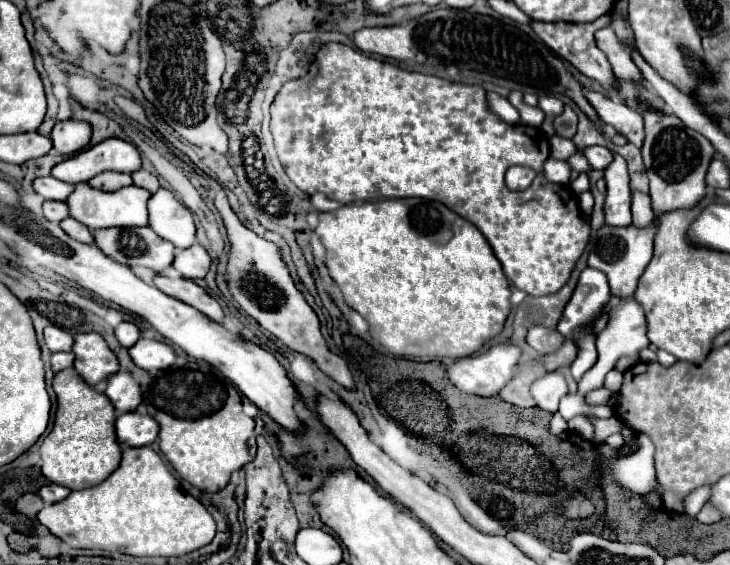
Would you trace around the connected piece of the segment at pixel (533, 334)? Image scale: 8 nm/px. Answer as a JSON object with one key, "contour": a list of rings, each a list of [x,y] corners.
{"contour":[[[531,327],[527,333],[527,343],[539,353],[551,353],[563,343],[563,335],[557,329],[547,329],[547,327]]]}

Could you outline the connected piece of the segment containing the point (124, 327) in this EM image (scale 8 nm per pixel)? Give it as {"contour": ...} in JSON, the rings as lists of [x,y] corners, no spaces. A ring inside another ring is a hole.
{"contour":[[[121,323],[121,325],[115,329],[115,335],[117,335],[117,341],[119,341],[123,347],[135,345],[137,339],[141,337],[137,325],[133,325],[133,323]]]}

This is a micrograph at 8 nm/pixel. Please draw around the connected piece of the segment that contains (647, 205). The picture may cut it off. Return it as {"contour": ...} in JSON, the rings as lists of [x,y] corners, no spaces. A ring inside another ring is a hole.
{"contour":[[[633,191],[631,199],[631,213],[633,213],[633,225],[635,227],[647,227],[653,221],[653,211],[651,211],[651,199],[647,193]]]}

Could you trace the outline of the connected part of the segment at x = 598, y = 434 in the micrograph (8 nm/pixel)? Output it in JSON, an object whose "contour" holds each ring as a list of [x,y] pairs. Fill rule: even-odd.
{"contour":[[[612,416],[607,419],[591,419],[593,427],[595,427],[595,441],[603,443],[607,437],[621,431],[621,421]]]}

